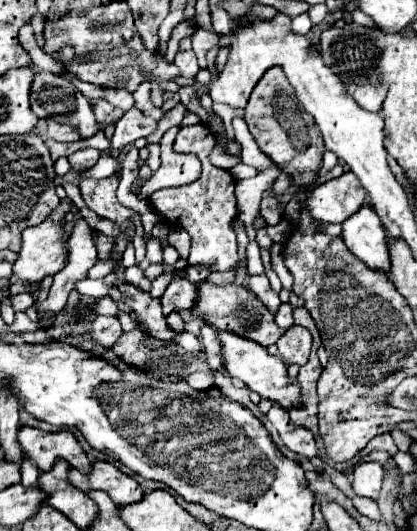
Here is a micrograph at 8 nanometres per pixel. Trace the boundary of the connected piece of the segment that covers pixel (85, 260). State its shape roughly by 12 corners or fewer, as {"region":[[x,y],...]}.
{"region":[[76,210],[74,230],[66,240],[66,266],[54,274],[48,298],[38,306],[58,314],[68,292],[98,262],[92,228]]}

